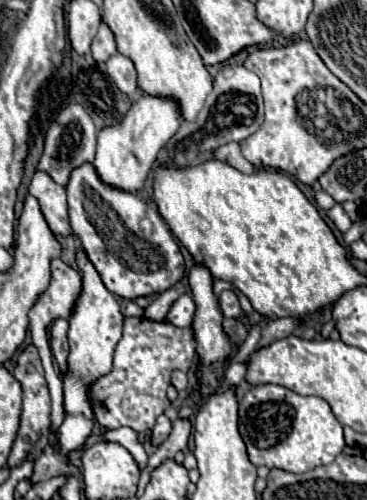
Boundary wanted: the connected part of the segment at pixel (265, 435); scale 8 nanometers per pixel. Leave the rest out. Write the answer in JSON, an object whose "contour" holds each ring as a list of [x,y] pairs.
{"contour":[[[277,384],[255,386],[241,398],[239,434],[247,446],[249,460],[255,466],[263,464],[267,468],[281,468],[295,474],[331,464],[345,448],[343,426],[323,398],[301,396]]]}

